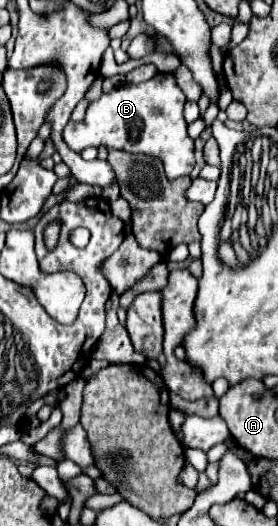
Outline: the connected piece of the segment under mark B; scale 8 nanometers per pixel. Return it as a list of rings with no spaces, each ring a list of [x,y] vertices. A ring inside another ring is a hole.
[[[157,73],[145,83],[123,83],[111,93],[103,93],[87,107],[83,121],[69,121],[63,129],[63,139],[69,149],[80,153],[89,145],[119,147],[131,153],[149,153],[161,157],[169,179],[189,175],[195,165],[193,139],[187,135],[183,119],[185,95],[175,83],[173,73]]]

